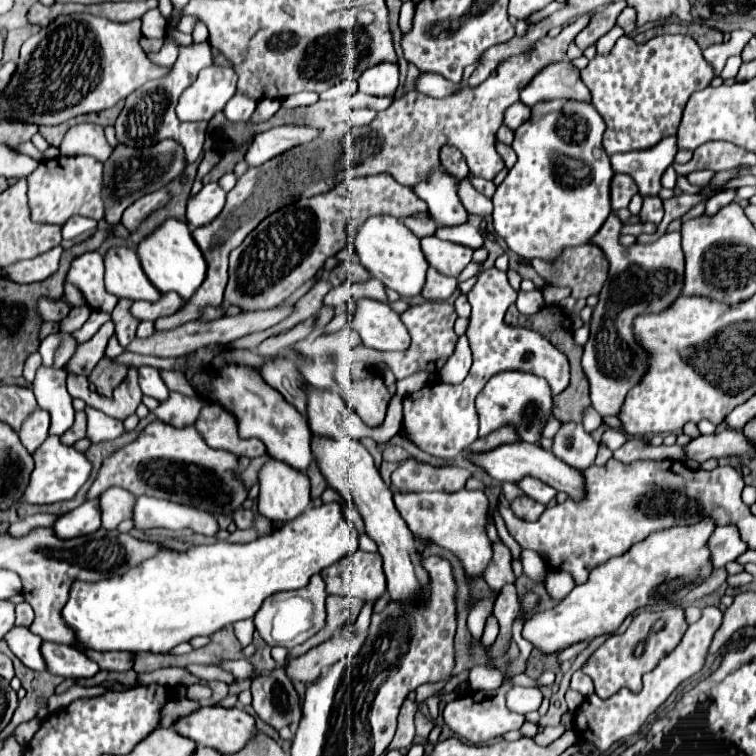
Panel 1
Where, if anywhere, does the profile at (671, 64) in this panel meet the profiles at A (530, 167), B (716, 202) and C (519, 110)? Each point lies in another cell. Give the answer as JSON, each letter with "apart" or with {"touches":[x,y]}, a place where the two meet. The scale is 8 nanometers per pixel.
{"A":{"touches":[603,130]},"B":"apart","C":"apart"}

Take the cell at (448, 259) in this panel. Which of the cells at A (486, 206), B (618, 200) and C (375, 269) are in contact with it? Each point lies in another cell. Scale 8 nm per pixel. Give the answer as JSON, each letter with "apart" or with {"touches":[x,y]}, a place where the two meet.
{"A":"apart","B":"apart","C":{"touches":[424,253]}}

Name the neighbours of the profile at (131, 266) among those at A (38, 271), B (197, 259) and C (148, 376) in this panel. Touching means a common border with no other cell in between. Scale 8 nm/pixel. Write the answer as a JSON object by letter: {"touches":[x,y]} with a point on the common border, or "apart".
{"A":"apart","B":{"touches":[146,274]},"C":"apart"}

